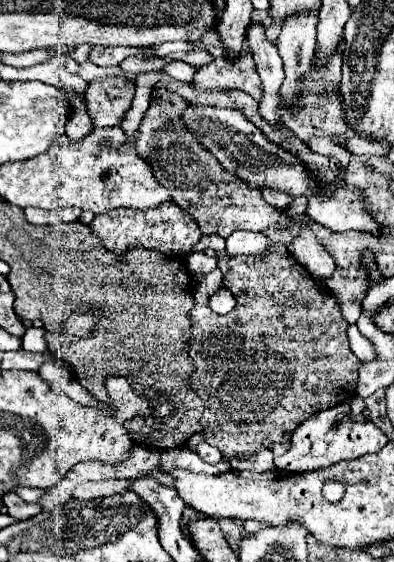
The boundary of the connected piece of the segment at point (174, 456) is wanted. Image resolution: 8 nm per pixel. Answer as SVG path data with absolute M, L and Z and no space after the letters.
M178 447L172 451L162 451L162 461L158 464L158 468L162 471L170 471L170 469L184 468L196 473L208 473L219 475L230 471L229 462L221 460L211 465L200 459L200 455L196 451L190 451L186 447Z

